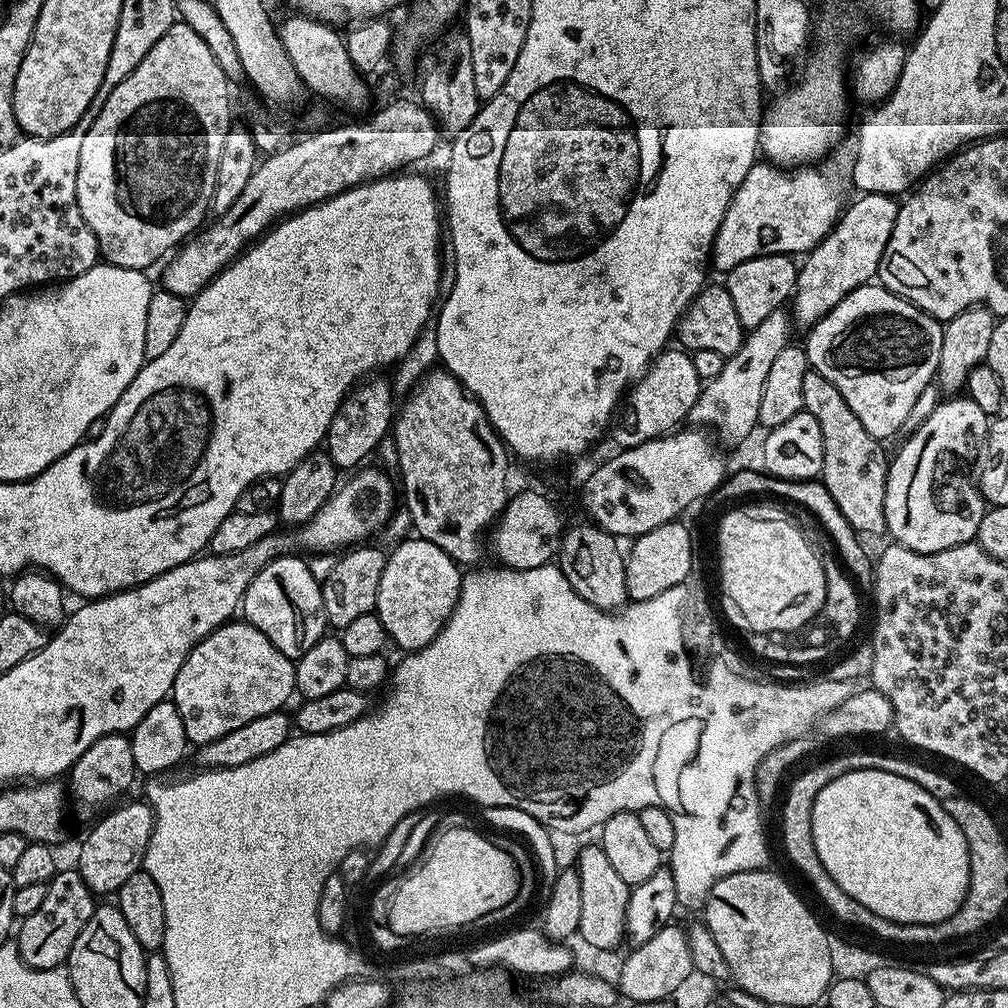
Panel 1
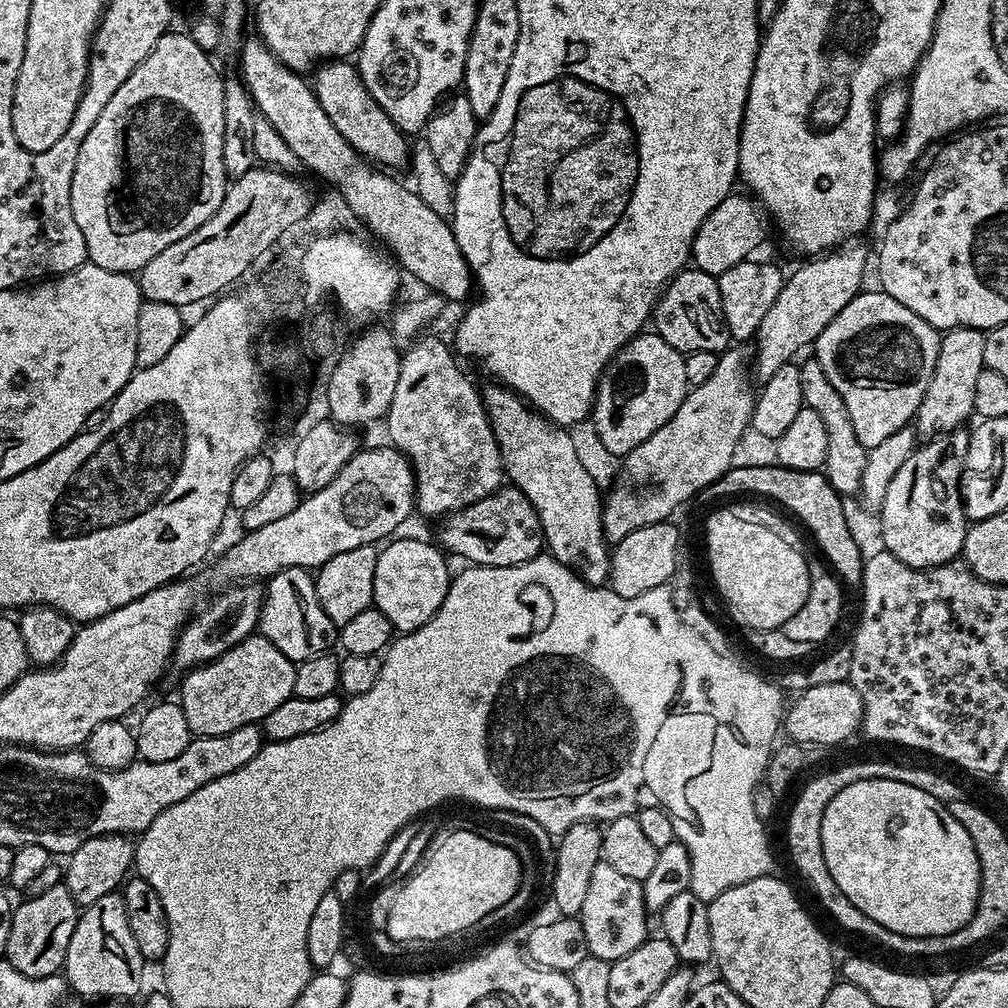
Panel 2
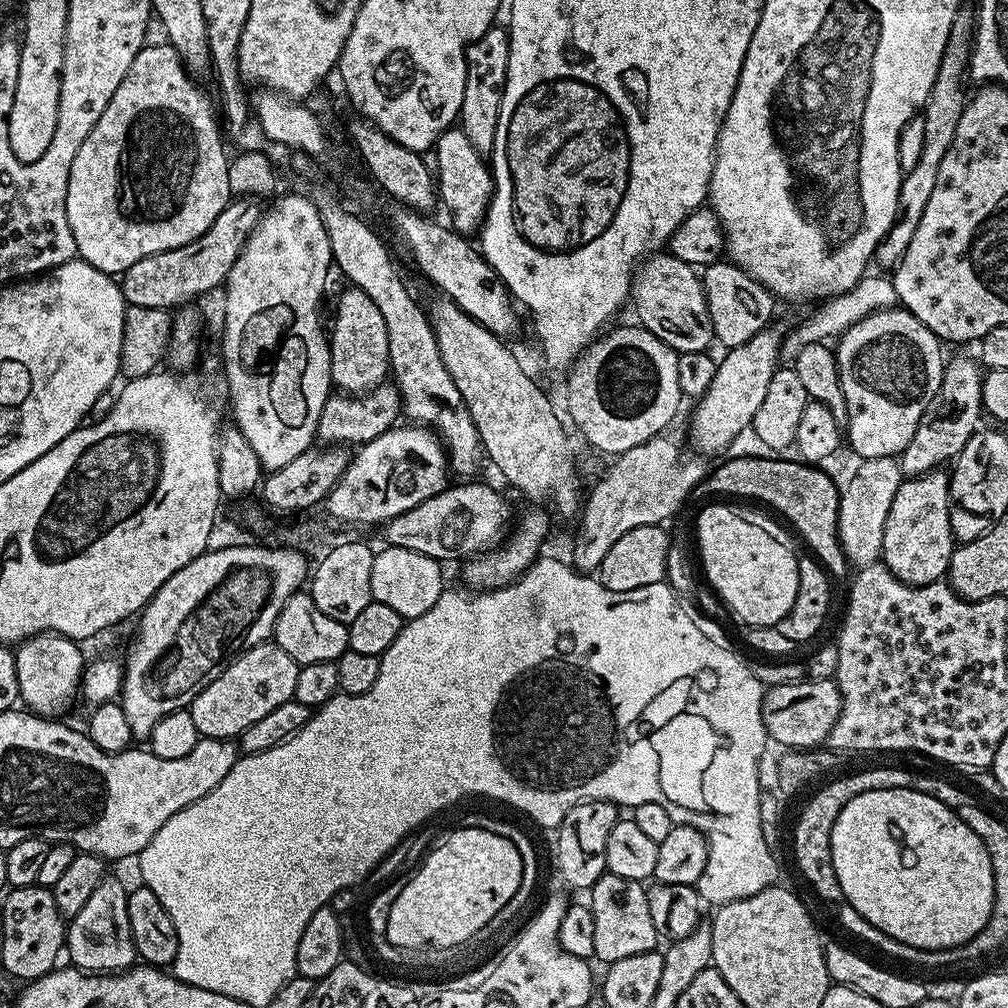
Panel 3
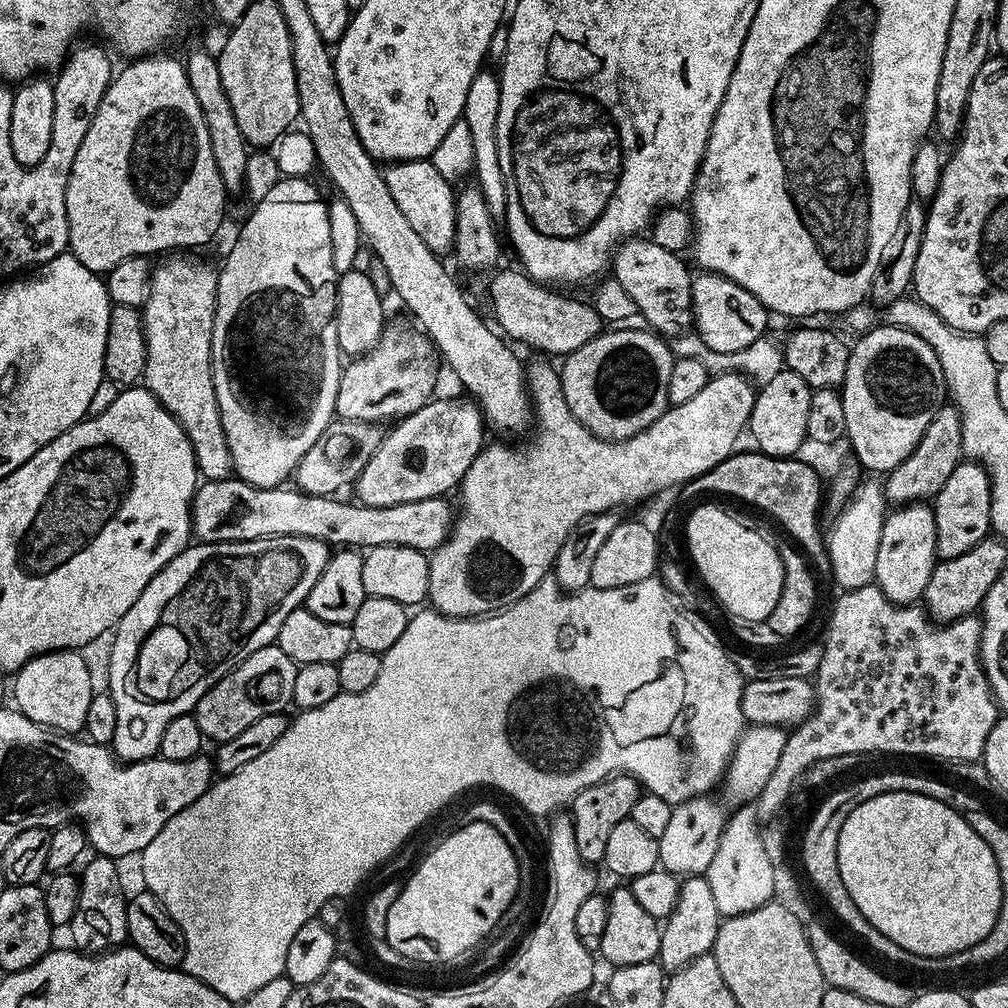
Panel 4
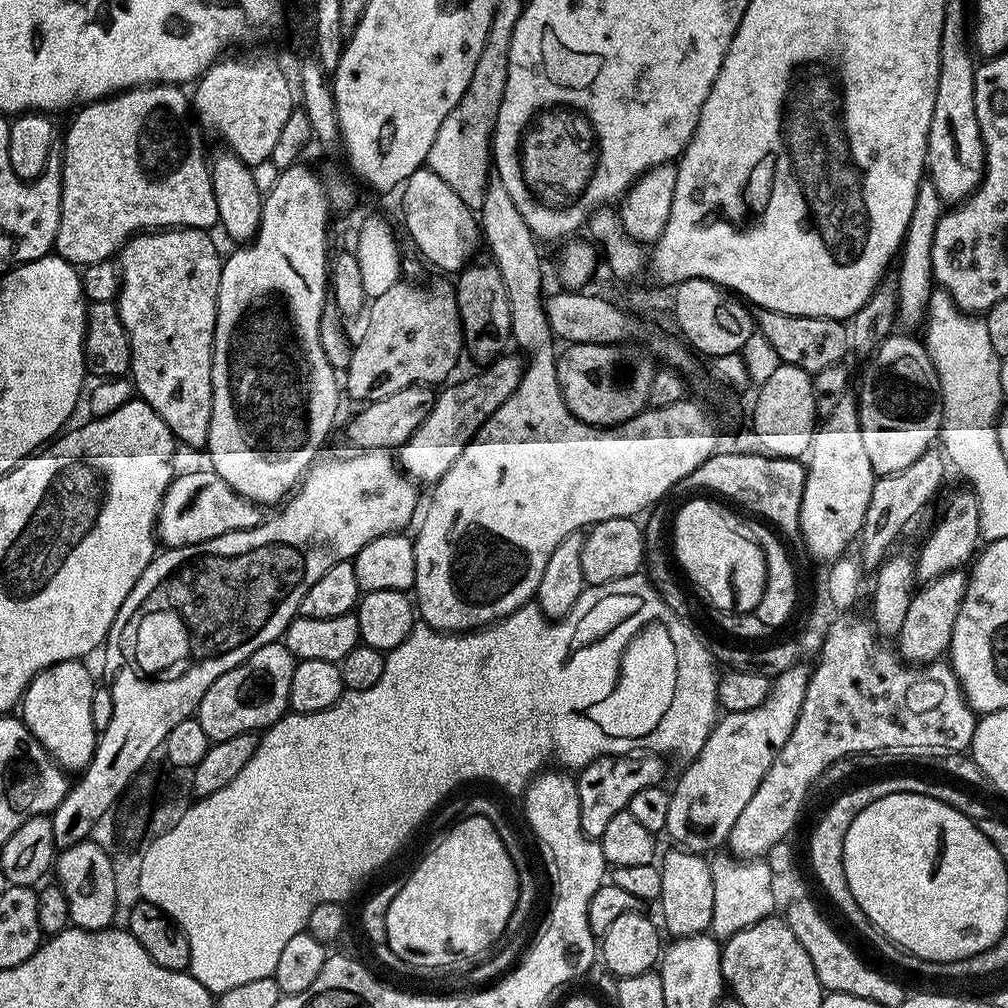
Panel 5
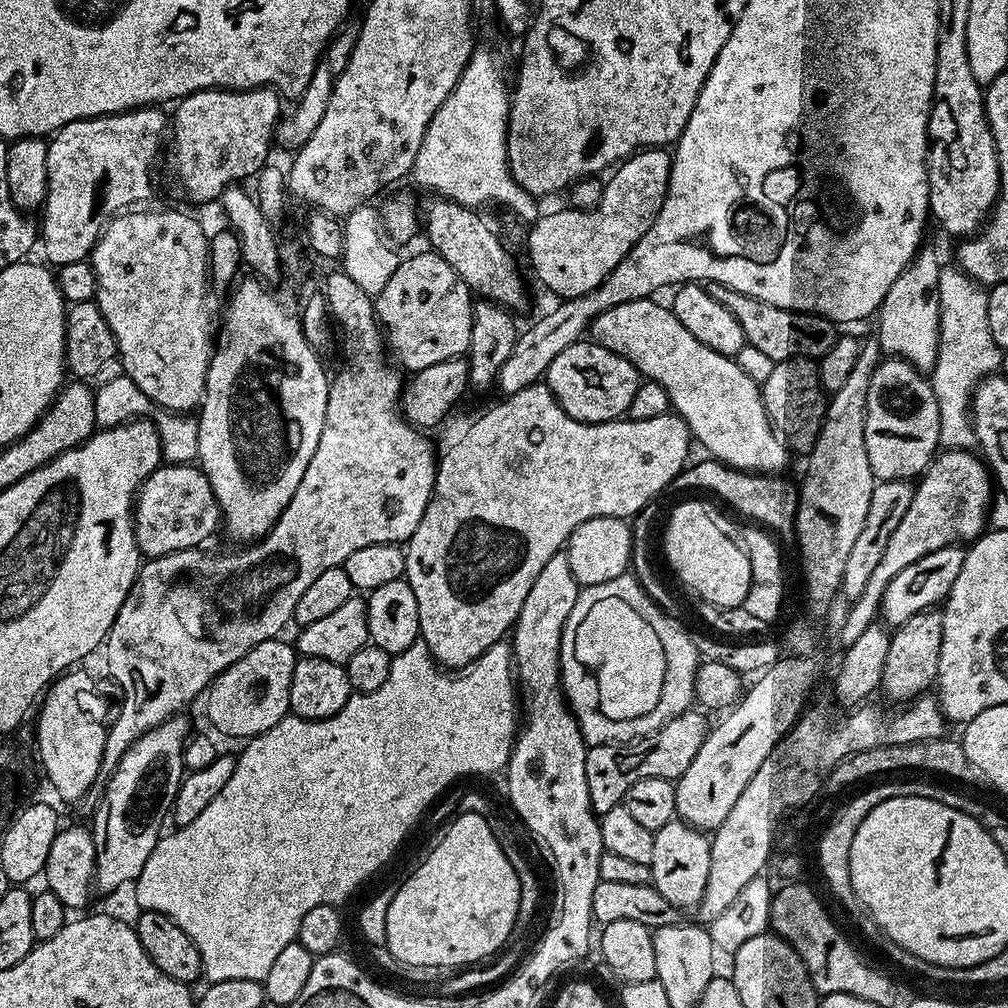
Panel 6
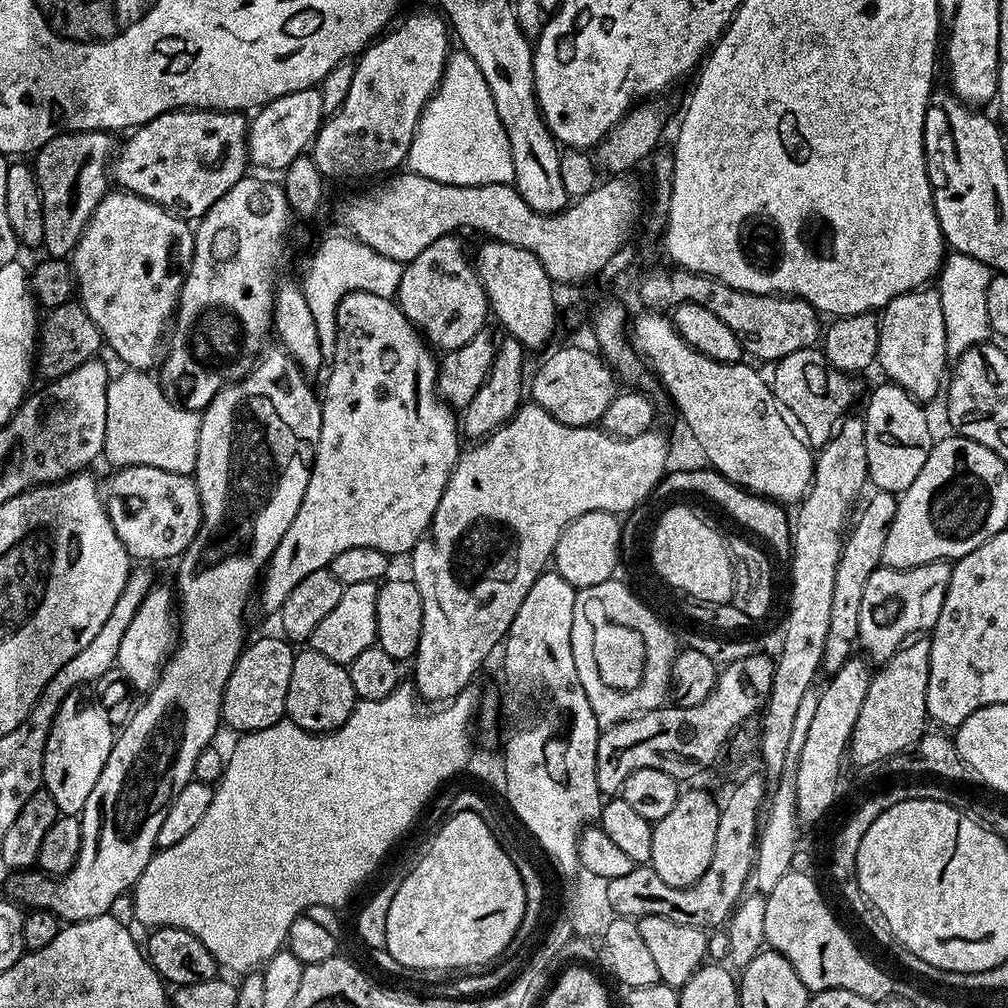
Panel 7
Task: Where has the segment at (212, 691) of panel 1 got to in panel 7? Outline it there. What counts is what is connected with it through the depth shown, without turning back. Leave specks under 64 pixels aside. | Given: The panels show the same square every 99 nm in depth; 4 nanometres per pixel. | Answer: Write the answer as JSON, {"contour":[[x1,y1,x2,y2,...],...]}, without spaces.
{"contour":[[264,636,253,644,251,641,240,653,226,682,220,715,236,734,257,732,285,719,286,690,290,690,290,670,294,670,296,652,287,639,276,636]]}

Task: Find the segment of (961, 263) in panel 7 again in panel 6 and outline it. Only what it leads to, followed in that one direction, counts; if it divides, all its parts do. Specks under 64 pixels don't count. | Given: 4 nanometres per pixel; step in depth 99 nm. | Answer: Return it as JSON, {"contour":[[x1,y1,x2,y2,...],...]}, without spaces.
{"contour":[[941,267,938,278,940,299,940,341,938,358,930,379,934,398,938,398,938,430,940,443,945,449,977,447,976,432,972,428,972,394,985,376,993,375,1000,364,1002,349,990,334,986,318,988,293,975,280,971,280,959,267]]}

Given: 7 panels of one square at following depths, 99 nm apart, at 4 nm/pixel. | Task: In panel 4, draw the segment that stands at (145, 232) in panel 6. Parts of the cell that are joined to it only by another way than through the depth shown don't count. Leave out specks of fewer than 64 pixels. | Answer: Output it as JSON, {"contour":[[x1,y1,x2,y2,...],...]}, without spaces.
{"contour":[[168,254,163,257,160,265,153,267,150,272,148,282,148,296,142,305,142,315,144,318,144,337,146,338,146,366,142,377,143,387,149,392,153,392,158,398,158,402,173,416,182,427,186,438,190,438,192,449,196,455,196,466,199,475,204,480,226,480,233,475,232,459,230,450,226,446,226,430,222,428,222,418,218,410,218,398,214,394,214,382,212,381,212,327,214,326,214,314,216,313,216,277,218,275,215,267,211,268,204,260,199,260,196,254]]}

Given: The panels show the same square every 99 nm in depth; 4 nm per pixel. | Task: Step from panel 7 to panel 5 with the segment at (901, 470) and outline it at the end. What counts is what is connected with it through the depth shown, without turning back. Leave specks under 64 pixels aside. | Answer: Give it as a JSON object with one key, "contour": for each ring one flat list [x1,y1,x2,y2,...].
{"contour":[[893,334,889,336,886,342,882,342,882,346,878,346,878,350,867,357,864,373,860,376,860,392,858,391,858,403,860,405,860,425,862,426,862,443,866,445,866,454,870,457,870,466,875,470,877,477,886,474,894,474,898,470,906,470,906,466,910,466,910,462,914,462,917,458,922,458,924,452,929,451,937,443,940,435,940,423,942,422,942,398,940,397,940,383,938,382,938,374,934,370,934,362,930,362,927,350,924,349,923,343,919,339,911,340,908,336,899,336]]}

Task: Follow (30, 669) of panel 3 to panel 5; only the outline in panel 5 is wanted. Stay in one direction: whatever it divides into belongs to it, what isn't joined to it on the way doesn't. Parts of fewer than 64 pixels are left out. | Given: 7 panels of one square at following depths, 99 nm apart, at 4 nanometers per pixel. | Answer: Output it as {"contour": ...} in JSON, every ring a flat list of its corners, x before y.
{"contour":[[67,660,42,670,30,682,22,701,22,719,30,734,38,738,61,768,72,774,87,768,98,739,94,718,90,715,98,684,92,681,92,672,86,665,84,660]]}

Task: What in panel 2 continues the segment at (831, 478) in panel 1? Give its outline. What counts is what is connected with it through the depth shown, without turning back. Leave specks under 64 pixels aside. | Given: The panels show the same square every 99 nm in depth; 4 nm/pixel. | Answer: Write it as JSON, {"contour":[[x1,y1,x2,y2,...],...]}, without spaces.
{"contour":[[814,359,799,361,802,374,802,398,805,408,814,410,826,425,826,458,823,473,832,483,832,488,841,497,855,497,860,491,863,468,866,466,868,449,858,442,858,434,854,434,854,422,850,422,850,410,846,410,846,402,842,402,842,394,830,386,830,378,826,378,826,370]]}

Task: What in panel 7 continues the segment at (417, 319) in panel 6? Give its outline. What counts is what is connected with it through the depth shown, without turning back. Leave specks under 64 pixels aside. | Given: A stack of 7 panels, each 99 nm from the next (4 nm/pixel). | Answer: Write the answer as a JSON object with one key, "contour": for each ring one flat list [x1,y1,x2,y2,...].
{"contour":[[456,234,438,238,430,242,430,246,426,246,418,258,409,260,404,265,402,282,395,295,400,309,408,321,419,328,420,335,433,349,444,348,445,353,466,346,470,338,485,331,487,324,484,323,490,320,486,290,469,253,468,256,464,253,460,238]]}

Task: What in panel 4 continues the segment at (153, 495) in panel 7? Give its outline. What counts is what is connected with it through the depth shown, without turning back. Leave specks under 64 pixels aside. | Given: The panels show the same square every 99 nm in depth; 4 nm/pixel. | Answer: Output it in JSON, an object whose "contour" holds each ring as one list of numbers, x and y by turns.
{"contour":[[239,478,204,480,192,497,192,531,197,541,213,544,267,536,305,536,344,550,410,546,431,554,452,530,454,508,447,504,444,496,390,506,347,504,340,499,336,496,311,496,292,486,255,488]]}

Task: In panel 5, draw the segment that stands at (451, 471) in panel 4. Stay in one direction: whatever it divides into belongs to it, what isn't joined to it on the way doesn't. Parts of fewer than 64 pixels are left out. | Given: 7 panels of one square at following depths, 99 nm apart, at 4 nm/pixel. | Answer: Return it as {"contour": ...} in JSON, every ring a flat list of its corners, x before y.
{"contour":[[515,355,496,357,485,367,488,368,485,372,468,376,457,384,449,383,443,389,445,392,433,399,430,414,426,414,422,426,418,426,418,430,414,430,412,437,398,450,400,471,409,480,421,485,435,485,436,481,444,477,446,470,450,470,450,466,458,462,458,454,462,454,477,430,492,417,498,406,502,406,502,402,506,402,506,398,510,398,510,394,514,394,514,390,518,390,526,360,523,355]]}

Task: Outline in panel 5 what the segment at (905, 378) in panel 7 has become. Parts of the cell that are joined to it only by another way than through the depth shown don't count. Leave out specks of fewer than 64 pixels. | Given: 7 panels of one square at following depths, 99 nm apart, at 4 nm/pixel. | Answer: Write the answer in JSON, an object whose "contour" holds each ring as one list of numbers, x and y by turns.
{"contour":[[930,178,921,180,918,194,914,194,914,211,910,213,910,226,906,226,904,243,898,254,898,260,901,260,900,272,895,275,898,282,897,313,901,325,919,325,927,313,930,294,934,290,932,279,934,233,938,231,938,222,945,211,944,199,940,197,938,190,934,190,934,182]]}

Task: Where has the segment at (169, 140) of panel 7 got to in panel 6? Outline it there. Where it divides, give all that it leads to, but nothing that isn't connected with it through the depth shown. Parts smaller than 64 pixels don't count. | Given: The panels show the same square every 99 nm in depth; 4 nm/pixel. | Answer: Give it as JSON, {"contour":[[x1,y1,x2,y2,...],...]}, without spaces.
{"contour":[[217,86,185,96,175,105,176,113,170,116,172,153,168,164,194,203,219,201,226,189,247,176,255,177,269,163,268,151,274,148,276,125,282,119,279,99,271,87,229,90]]}

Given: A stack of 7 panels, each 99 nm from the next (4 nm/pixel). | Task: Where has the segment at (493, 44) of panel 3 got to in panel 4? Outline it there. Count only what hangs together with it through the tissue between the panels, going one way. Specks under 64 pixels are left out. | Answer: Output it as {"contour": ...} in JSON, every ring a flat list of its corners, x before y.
{"contour":[[481,70,470,90,466,93,466,106,462,119,470,126,470,136,474,142,474,178,486,198,486,210,490,210,493,221,503,221,506,214,506,178,502,174,502,162,498,162,498,106,500,105,500,77,495,71]]}

